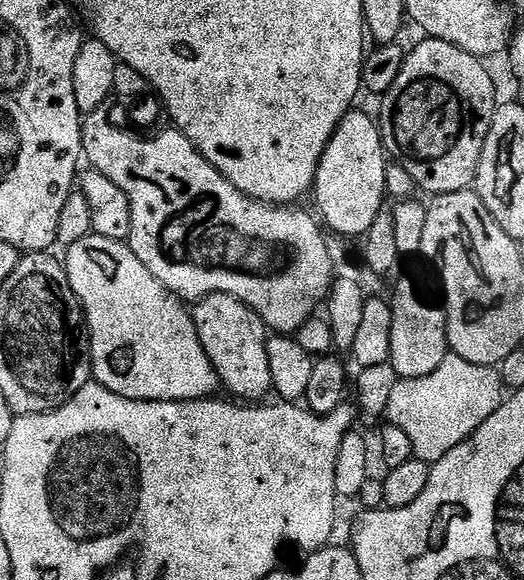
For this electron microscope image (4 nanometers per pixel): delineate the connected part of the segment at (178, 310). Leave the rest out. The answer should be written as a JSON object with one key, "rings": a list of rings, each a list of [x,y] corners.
{"rings":[[[86,235],[72,242],[65,255],[65,267],[73,294],[83,307],[85,327],[91,341],[94,379],[101,386],[134,400],[205,400],[214,397],[215,388],[220,387],[219,375],[201,346],[188,305],[157,282],[157,278],[145,270],[145,262],[141,262],[124,241]]]}

